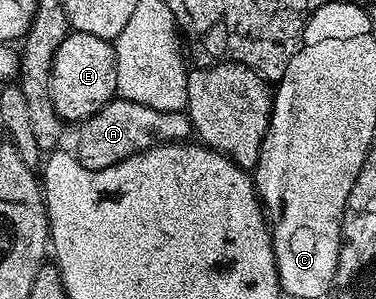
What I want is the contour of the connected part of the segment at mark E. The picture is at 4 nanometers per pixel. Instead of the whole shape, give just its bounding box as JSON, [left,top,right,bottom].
[50,30,117,124]

